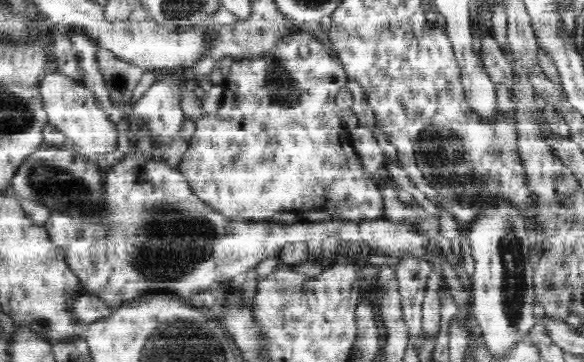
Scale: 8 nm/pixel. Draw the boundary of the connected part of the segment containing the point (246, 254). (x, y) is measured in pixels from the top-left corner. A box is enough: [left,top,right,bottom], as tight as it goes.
[43,136,440,306]

